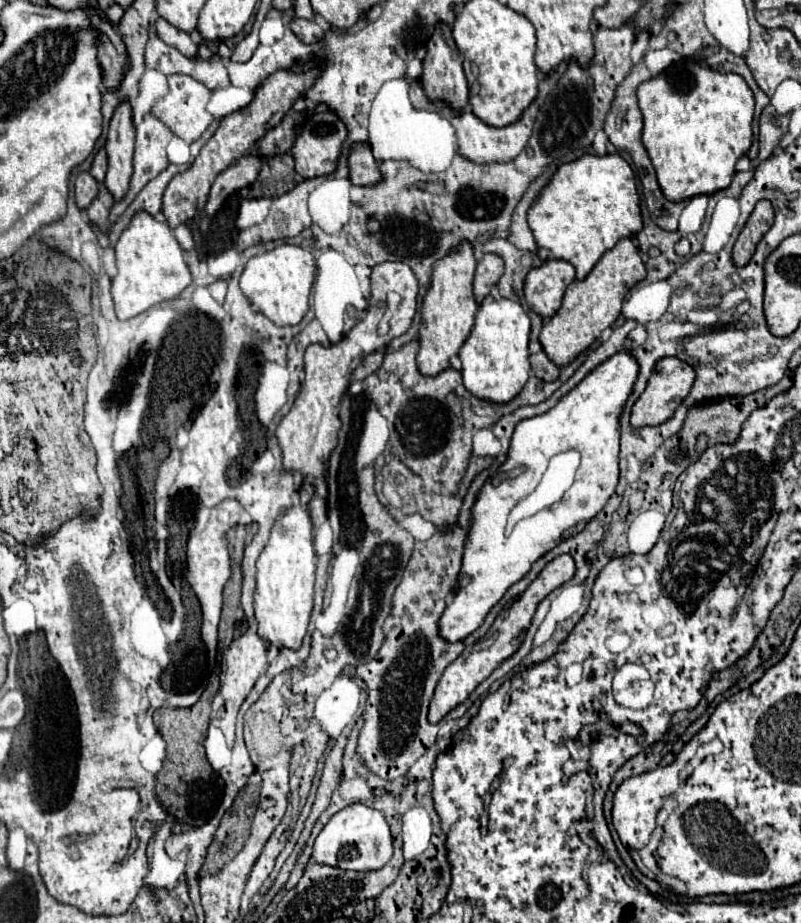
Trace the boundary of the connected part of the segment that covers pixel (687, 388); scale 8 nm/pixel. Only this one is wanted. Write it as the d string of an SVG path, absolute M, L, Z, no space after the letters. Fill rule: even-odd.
M679 358L659 360L655 370L653 370L653 376L651 376L647 388L645 388L645 392L639 396L639 400L633 406L631 424L637 426L637 428L639 426L659 426L665 420L669 420L675 414L675 410L679 408L679 404L689 396L695 378L697 378L697 374L687 362L683 362Z

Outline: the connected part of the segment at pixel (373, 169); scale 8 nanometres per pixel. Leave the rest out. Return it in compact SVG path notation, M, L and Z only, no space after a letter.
M353 146L349 154L349 168L351 168L349 180L357 186L375 186L383 182L379 162L373 158L369 146Z

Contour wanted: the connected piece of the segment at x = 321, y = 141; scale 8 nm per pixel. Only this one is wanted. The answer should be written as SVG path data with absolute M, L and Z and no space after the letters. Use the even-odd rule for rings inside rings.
M315 112L309 116L301 126L299 126L299 136L293 146L293 156L295 156L295 170L304 179L317 178L317 176L327 176L337 170L337 160L343 150L343 142L347 138L349 130L345 122L337 118L335 112Z

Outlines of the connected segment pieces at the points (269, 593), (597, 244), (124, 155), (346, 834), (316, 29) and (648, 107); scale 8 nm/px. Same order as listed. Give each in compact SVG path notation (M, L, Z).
M293 504L285 510L271 530L269 544L257 560L257 590L255 590L255 618L259 624L259 638L269 646L299 650L307 634L309 616L313 610L313 582L315 582L317 554L313 548L313 526L309 508Z
M585 154L555 172L527 218L537 244L549 250L551 258L573 264L577 280L583 280L607 250L621 238L631 238L643 228L635 174L619 154Z
M121 104L115 110L115 116L109 124L107 134L107 156L109 170L103 186L111 192L115 202L123 200L129 190L129 182L133 176L133 144L135 144L135 126L131 120L131 106Z
M355 802L339 810L321 830L313 846L313 858L319 864L337 866L345 870L359 870L359 872L383 868L391 856L393 856L393 838L385 816L379 810L369 808L361 802Z
M293 18L289 28L303 44L315 44L315 42L323 40L323 36L325 36L325 30L319 24L313 24L313 22L301 20L301 18Z
M679 60L663 74L643 82L637 88L639 108L643 112L643 146L657 172L659 186L671 202L683 202L699 194L715 194L725 190L735 176L735 164L753 144L753 112L755 98L747 82L739 74L721 74L707 66L697 66L693 60Z

